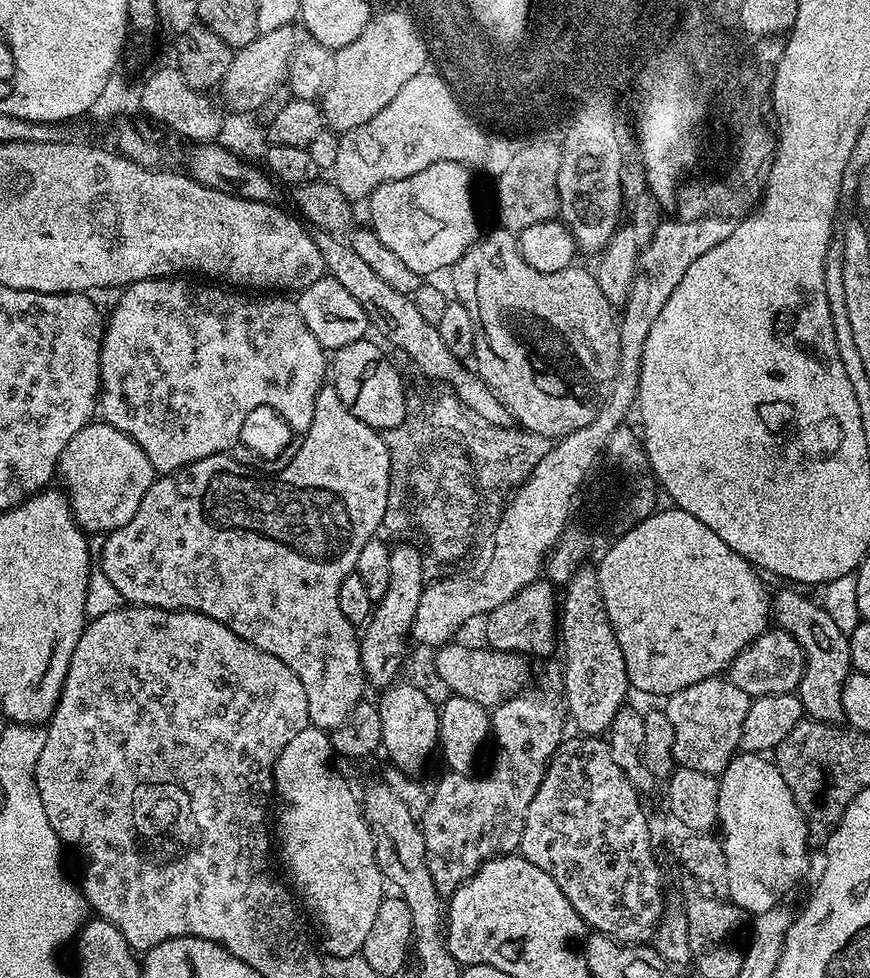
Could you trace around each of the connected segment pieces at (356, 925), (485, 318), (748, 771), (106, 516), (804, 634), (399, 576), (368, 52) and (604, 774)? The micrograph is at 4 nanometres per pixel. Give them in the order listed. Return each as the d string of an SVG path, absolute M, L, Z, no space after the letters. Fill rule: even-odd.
M309 726L290 738L286 750L278 754L274 769L274 796L277 801L280 799L280 817L277 820L275 817L274 828L280 831L280 856L288 867L291 887L299 903L304 903L320 923L320 932L324 935L323 951L332 956L355 957L370 935L370 926L386 895L386 881L376 861L376 838L368 829L361 801L332 769L332 760L332 742L325 729Z
M496 226L489 236L481 235L450 269L451 291L476 323L474 368L484 385L510 410L513 421L536 436L559 438L582 430L598 418L616 381L620 357L618 312L602 294L591 271L573 266L550 274L534 270L522 258L517 233Z
M741 751L728 761L727 770L720 773L718 779L719 823L722 828L724 824L725 832L722 843L728 875L727 899L746 914L759 914L777 907L783 901L780 899L795 886L796 880L803 878L810 851L808 827L798 802L794 802L794 794L790 794L790 786L786 786L786 778L782 778L767 755Z
M93 422L78 430L66 450L62 450L58 465L58 480L65 484L76 524L88 534L107 534L126 526L156 479L158 474L150 466L146 450L122 434L122 430L103 422Z
M784 586L777 596L771 597L770 616L775 627L789 632L798 642L798 646L802 646L804 673L800 679L798 695L804 707L805 717L823 724L840 726L845 723L842 690L844 683L853 673L849 633L838 630L834 618L826 614L823 603L816 601L815 604L810 597L803 596L800 592L803 591L792 586Z
M400 542L397 548L390 551L390 586L386 586L386 594L373 607L372 618L368 621L360 636L360 657L364 679L377 690L383 690L395 683L400 667L405 667L404 655L408 652L412 624L418 610L418 602L422 602L422 594L426 587L424 580L425 557L421 549L412 542Z
M404 12L373 15L350 46L335 49L332 78L322 93L324 123L331 131L343 134L370 122L370 118L388 106L394 94L398 94L410 78L425 71L430 60L428 50L413 17Z
M600 736L565 738L560 741L548 763L542 786L526 810L519 855L525 856L538 870L546 870L566 894L566 899L584 919L593 933L619 940L622 944L648 944L656 935L656 926L664 914L666 901L660 889L660 868L652 857L654 841L648 833L649 813L640 805L641 793L626 778L610 755L607 739Z

